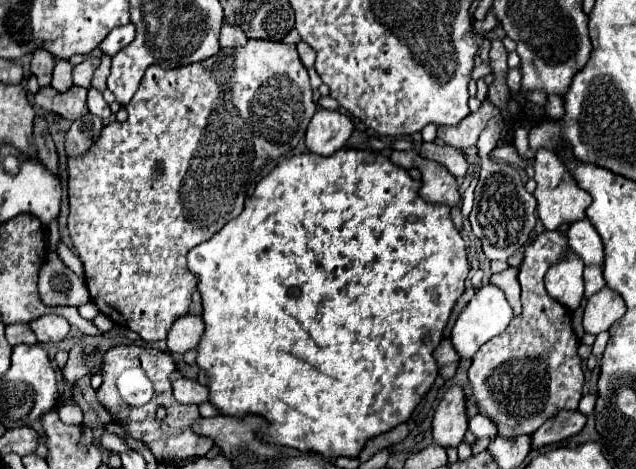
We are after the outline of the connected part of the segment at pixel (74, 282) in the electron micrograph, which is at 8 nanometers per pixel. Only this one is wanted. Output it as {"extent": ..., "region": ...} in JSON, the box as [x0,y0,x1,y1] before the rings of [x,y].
{"extent":[39,252,91,306],"region":[[[51,252],[39,272],[39,296],[47,306],[83,306],[91,302],[85,278],[71,272],[61,258]]]}

